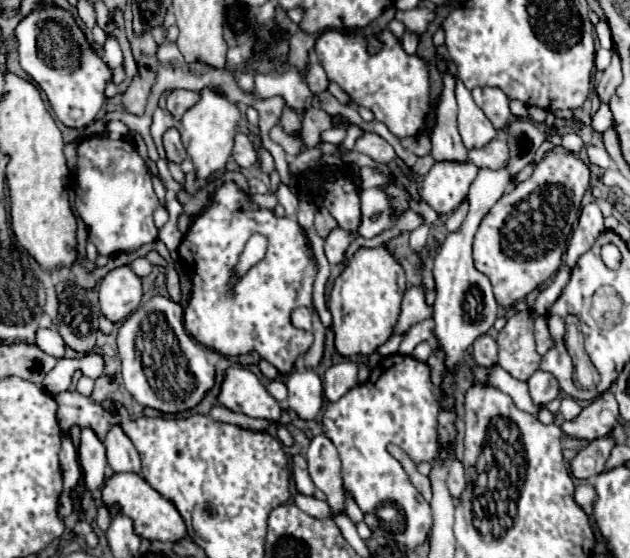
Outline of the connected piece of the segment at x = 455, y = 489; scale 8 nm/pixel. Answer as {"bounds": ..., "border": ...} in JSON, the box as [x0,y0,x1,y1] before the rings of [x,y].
{"bounds":[446,459,466,497],"border":[[[458,459],[452,461],[446,483],[448,483],[448,491],[450,491],[452,497],[460,497],[462,495],[462,491],[466,487],[466,477],[464,477],[464,465],[462,465],[462,461],[458,461]]]}

